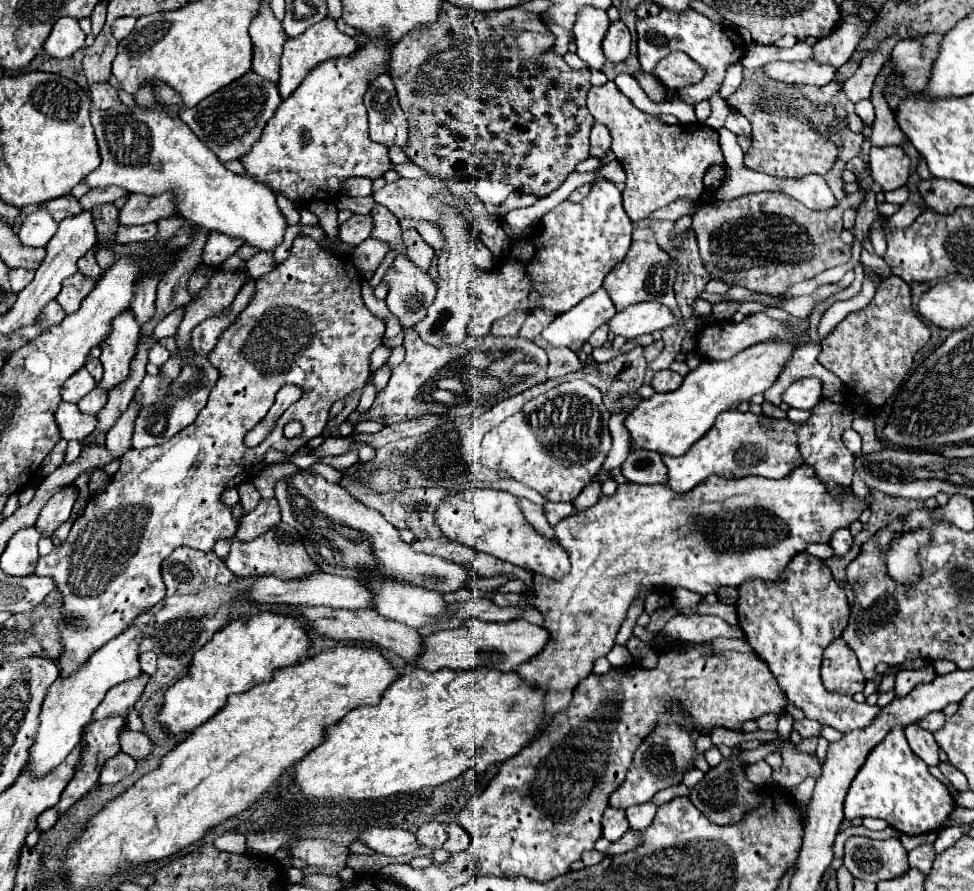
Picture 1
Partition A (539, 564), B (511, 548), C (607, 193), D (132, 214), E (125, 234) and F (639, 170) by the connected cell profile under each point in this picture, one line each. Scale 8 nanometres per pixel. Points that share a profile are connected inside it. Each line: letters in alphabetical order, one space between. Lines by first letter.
A B
C
D
E
F

